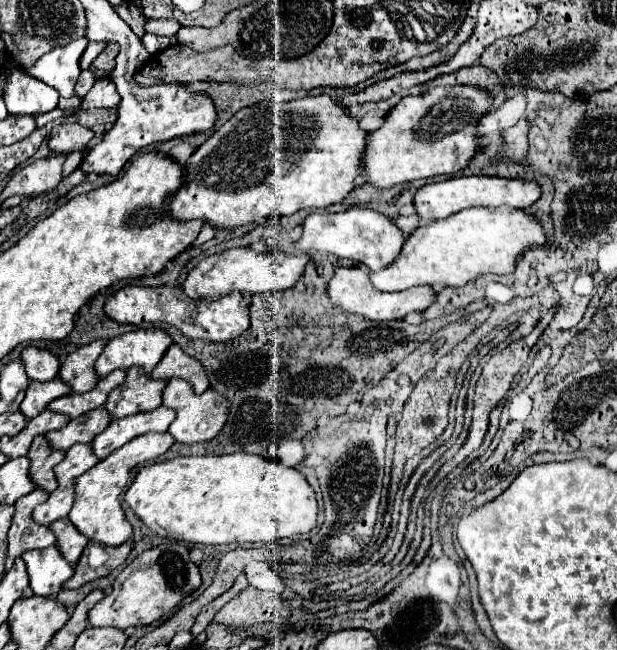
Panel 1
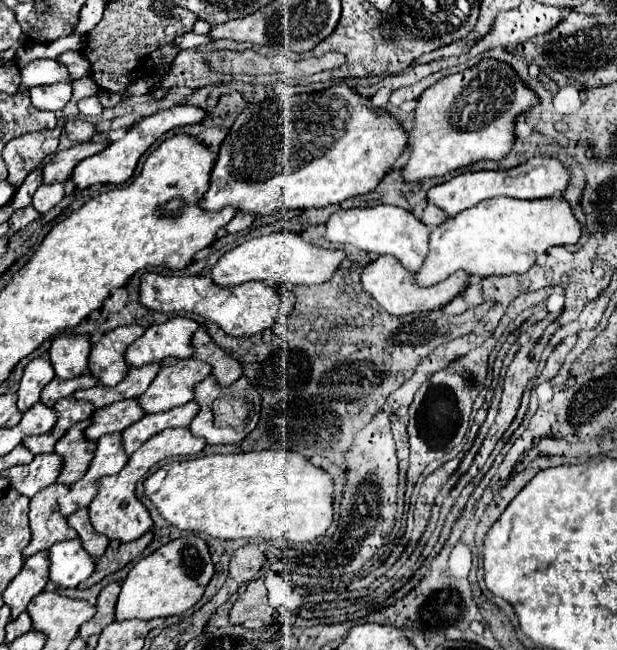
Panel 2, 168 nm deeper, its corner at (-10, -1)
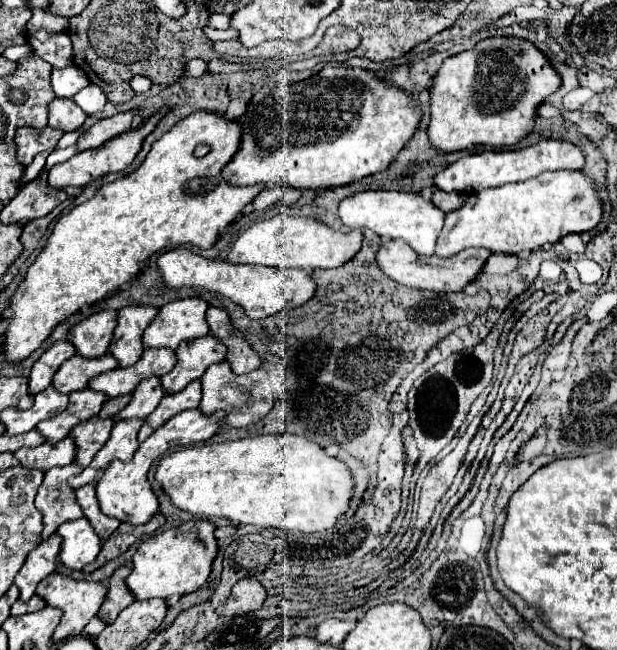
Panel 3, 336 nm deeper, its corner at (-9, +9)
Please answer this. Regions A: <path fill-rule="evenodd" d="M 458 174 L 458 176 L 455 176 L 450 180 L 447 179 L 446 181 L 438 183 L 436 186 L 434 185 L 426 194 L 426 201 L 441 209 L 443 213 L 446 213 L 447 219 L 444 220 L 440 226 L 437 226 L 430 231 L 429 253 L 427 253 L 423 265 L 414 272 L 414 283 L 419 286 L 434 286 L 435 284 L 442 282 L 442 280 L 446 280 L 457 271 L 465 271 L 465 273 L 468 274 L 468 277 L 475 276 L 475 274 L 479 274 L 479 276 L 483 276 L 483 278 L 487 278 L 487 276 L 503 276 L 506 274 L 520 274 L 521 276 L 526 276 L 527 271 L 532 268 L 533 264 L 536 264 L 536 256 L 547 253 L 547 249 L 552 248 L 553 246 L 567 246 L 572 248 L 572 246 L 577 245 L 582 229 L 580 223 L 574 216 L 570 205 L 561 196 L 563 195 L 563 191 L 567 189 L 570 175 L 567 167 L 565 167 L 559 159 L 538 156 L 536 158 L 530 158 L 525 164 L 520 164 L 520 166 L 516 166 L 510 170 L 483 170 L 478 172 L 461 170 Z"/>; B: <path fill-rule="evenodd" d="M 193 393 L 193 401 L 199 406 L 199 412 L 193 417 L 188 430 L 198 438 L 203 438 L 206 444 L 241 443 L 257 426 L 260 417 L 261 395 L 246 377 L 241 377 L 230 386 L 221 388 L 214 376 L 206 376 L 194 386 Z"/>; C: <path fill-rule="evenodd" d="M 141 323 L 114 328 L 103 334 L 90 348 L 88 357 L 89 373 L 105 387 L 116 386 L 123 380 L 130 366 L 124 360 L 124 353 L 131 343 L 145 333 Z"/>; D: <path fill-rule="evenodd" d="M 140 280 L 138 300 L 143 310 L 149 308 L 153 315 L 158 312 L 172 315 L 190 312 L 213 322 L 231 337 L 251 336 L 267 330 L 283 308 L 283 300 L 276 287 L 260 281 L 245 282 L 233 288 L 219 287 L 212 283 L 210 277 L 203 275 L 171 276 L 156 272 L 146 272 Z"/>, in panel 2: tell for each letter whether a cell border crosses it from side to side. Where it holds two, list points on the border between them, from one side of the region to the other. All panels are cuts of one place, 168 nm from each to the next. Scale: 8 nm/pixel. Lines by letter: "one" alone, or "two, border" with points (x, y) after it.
A: two, border (560, 196), (521, 199), (498, 195), (483, 199), (460, 211), (453, 217), (447, 218)
B: one
C: one
D: one

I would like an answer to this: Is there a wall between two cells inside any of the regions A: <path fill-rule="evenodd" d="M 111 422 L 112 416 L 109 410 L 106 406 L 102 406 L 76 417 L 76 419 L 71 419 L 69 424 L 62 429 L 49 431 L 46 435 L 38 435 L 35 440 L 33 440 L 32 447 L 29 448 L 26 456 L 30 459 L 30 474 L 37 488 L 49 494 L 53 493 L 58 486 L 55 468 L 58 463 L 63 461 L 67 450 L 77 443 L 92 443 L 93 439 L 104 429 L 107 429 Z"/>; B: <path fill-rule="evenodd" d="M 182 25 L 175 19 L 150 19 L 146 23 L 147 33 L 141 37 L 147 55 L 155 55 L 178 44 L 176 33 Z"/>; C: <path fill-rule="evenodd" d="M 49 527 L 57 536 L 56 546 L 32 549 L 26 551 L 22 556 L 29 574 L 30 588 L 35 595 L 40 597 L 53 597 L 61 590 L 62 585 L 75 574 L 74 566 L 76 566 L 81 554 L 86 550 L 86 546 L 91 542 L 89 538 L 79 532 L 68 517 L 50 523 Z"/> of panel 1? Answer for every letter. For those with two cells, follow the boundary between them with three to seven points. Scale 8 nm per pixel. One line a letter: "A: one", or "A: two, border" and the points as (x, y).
A: two, border (46, 435), (46, 439), (51, 447), (65, 452)
B: two, border (147, 32), (161, 35), (175, 36)
C: two, border (56, 545), (61, 553), (74, 565)

